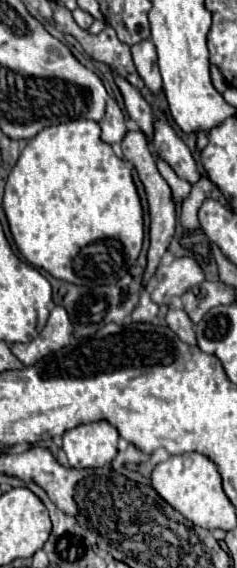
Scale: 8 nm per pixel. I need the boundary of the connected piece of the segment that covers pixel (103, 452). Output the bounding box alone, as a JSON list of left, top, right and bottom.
[62,421,118,467]

